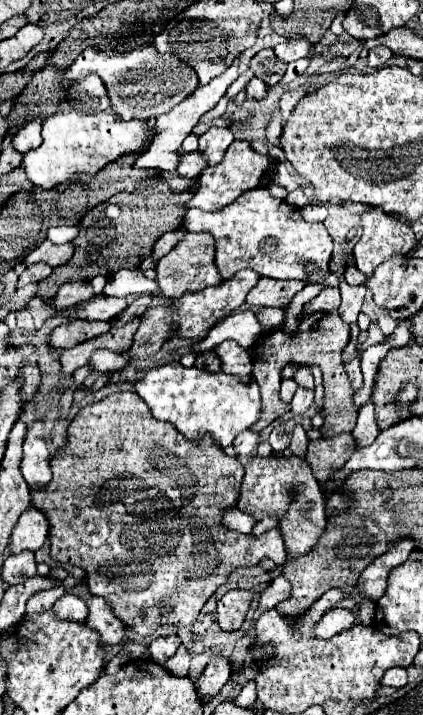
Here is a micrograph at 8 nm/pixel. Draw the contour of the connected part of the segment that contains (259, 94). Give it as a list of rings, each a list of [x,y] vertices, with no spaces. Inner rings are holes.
[[[251,78],[249,84],[245,86],[245,92],[249,100],[263,100],[267,96],[267,86],[259,78]]]

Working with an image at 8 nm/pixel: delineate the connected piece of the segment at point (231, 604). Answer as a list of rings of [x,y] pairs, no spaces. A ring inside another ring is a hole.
[[[229,590],[219,602],[217,602],[217,622],[223,630],[237,630],[241,628],[249,602],[253,598],[253,592],[249,590]]]

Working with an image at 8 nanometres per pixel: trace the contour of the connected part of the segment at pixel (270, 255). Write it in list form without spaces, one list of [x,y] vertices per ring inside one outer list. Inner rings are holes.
[[[267,188],[247,190],[217,212],[191,208],[185,214],[183,226],[187,230],[209,232],[215,238],[215,266],[221,278],[231,278],[243,268],[251,268],[261,276],[277,280],[295,278],[305,282],[323,282],[329,274],[333,242],[325,226],[305,222],[297,206],[273,198]]]

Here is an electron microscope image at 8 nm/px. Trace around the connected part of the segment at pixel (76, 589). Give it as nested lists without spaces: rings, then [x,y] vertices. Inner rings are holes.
[[[81,580],[73,588],[69,588],[69,592],[77,594],[87,604],[89,616],[87,616],[85,624],[89,628],[93,628],[93,630],[99,632],[99,636],[101,636],[101,640],[99,640],[101,648],[127,642],[127,626],[113,614],[111,606],[103,598],[91,596],[85,580]]]

